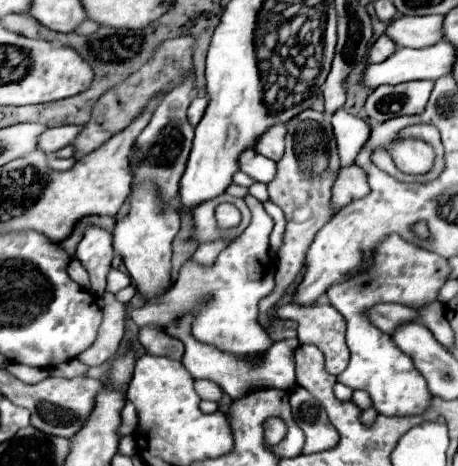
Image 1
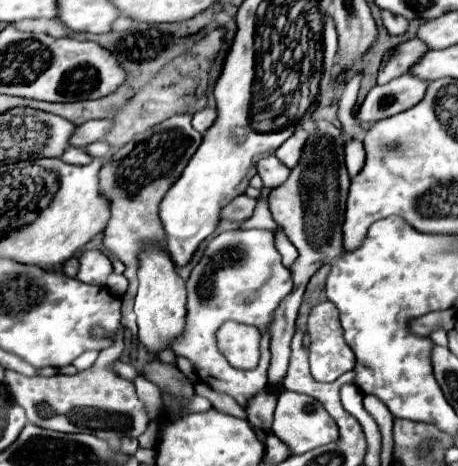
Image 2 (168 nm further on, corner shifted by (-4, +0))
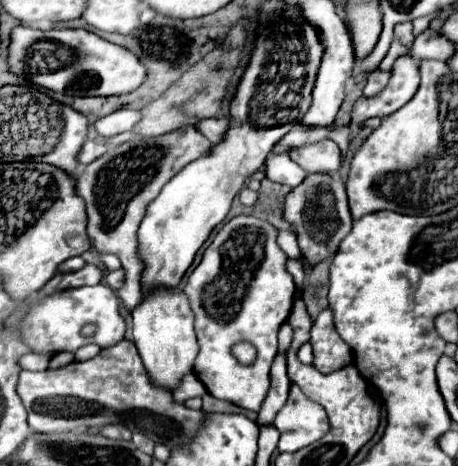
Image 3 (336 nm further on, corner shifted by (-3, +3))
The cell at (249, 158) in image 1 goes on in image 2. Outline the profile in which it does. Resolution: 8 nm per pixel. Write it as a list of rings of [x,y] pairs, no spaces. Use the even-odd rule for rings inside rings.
[[[268,156],[268,158],[262,158],[258,164],[256,164],[256,170],[264,182],[266,188],[276,188],[280,186],[286,178],[288,178],[288,172],[290,168],[286,168],[284,164],[280,164],[280,160],[276,156]]]

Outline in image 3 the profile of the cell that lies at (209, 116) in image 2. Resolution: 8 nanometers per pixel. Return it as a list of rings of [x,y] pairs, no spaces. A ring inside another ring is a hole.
[[[215,117],[215,119],[207,119],[207,121],[199,121],[199,125],[197,125],[197,131],[201,131],[213,145],[223,141],[227,129],[229,129],[227,117]]]

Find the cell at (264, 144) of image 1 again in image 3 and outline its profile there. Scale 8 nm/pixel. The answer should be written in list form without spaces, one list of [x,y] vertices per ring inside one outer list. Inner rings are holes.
[[[331,139],[317,141],[313,145],[305,145],[301,149],[291,149],[289,157],[303,165],[307,173],[335,173],[341,165],[341,153],[339,147]]]

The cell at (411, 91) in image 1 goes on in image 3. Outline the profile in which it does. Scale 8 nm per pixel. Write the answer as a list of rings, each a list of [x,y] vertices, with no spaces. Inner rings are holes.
[[[401,55],[393,63],[389,85],[383,93],[367,101],[361,97],[353,107],[353,119],[351,125],[361,125],[365,119],[371,117],[389,117],[397,109],[401,109],[405,103],[409,103],[419,89],[419,65],[409,55]]]

